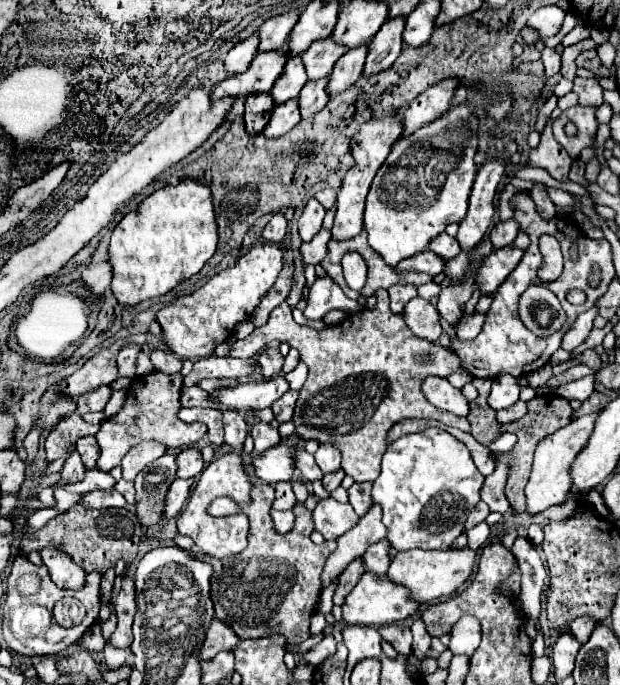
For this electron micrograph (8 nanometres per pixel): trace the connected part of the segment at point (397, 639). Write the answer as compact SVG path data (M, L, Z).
M406 624L382 626L378 632L380 632L380 636L384 640L388 640L396 648L396 652L406 654L406 656L412 652L412 632L410 632L410 628Z

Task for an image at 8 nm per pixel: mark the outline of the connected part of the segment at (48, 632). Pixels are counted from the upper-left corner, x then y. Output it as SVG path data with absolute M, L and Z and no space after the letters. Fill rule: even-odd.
M16 556L14 558L14 566L12 566L12 572L10 572L10 580L16 580L20 578L22 574L26 572L36 572L40 578L42 578L42 590L34 596L20 596L14 588L8 588L8 594L6 594L6 602L4 602L4 608L2 608L2 634L4 634L4 640L8 644L8 648L12 652L18 652L22 656L52 656L52 654L60 654L62 650L66 650L70 644L78 642L80 636L92 626L92 622L98 618L98 606L100 606L100 578L102 574L98 572L90 572L86 576L86 586L82 590L68 590L68 588L58 588L52 578L50 578L50 572L46 566L36 566L32 564L28 558L24 556ZM56 596L74 596L78 598L84 606L86 606L86 618L82 620L82 624L78 626L72 626L72 628L62 628L54 616L52 616L52 606L56 602Z

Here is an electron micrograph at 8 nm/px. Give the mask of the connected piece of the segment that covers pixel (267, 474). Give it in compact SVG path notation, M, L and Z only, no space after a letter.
M288 438L288 444L282 442L280 446L256 456L254 458L256 476L266 480L268 484L290 480L292 478L292 470L294 470L292 446L298 444L298 442L300 442L300 438Z

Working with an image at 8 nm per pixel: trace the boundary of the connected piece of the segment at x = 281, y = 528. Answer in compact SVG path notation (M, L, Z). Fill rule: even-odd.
M272 510L272 522L276 526L276 532L280 534L288 534L292 528L294 528L294 510L284 510L284 512L278 512L278 510Z

